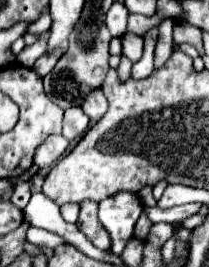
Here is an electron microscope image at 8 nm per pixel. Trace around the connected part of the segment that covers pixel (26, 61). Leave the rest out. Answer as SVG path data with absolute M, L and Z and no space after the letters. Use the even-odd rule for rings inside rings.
M36 41L34 45L30 45L30 47L24 47L20 53L18 53L18 57L16 57L16 61L22 65L22 67L32 67L34 65L34 61L40 57L40 55L44 55L46 53L46 43L44 41Z

